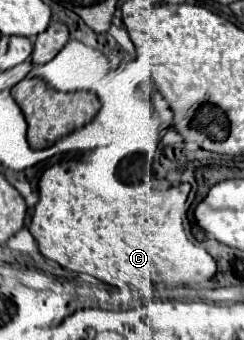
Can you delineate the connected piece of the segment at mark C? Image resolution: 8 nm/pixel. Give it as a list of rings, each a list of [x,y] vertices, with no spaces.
[[[97,148],[89,164],[81,164],[79,160],[73,162],[73,166],[51,166],[43,172],[39,180],[39,202],[35,204],[29,224],[29,232],[37,240],[39,252],[71,272],[91,274],[93,278],[117,288],[121,284],[139,286],[143,282],[153,286],[159,282],[167,286],[179,286],[211,280],[217,272],[215,260],[207,254],[207,250],[187,240],[181,224],[181,216],[187,214],[185,202],[191,186],[183,184],[183,188],[149,192],[145,184],[125,184],[125,180],[117,176],[121,168],[129,168],[129,160],[113,160],[113,152],[105,156],[105,152]]]

